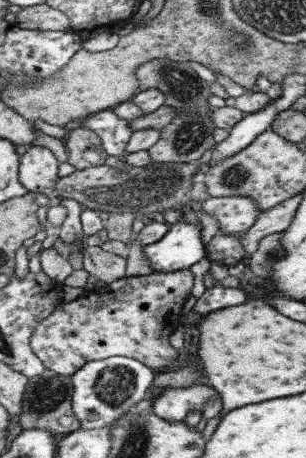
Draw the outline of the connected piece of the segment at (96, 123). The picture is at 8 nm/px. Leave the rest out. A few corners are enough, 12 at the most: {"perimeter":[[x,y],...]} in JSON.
{"perimeter":[[112,108],[86,115],[78,127],[99,137],[104,152],[119,157],[132,133]]}

